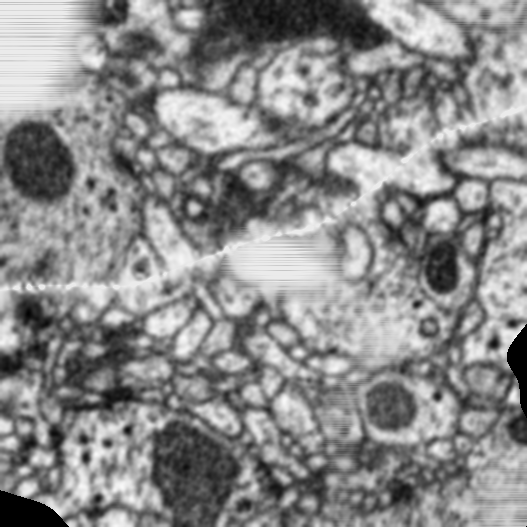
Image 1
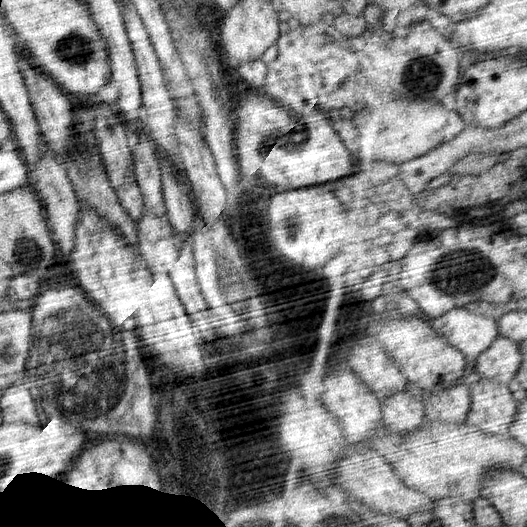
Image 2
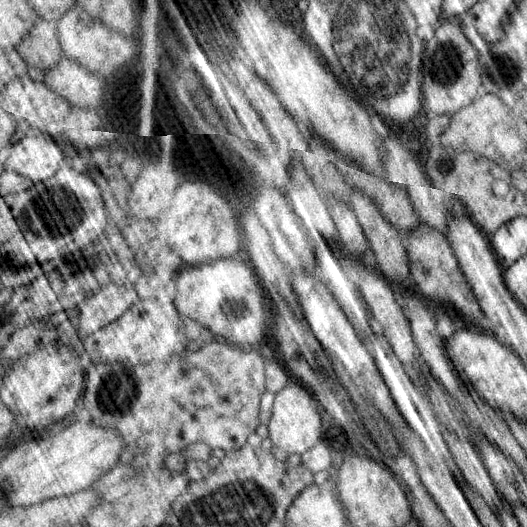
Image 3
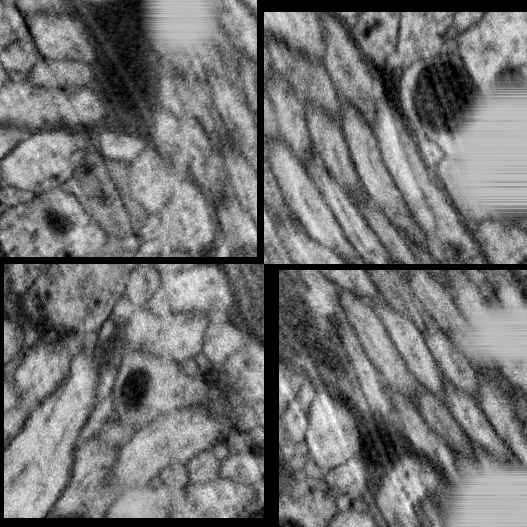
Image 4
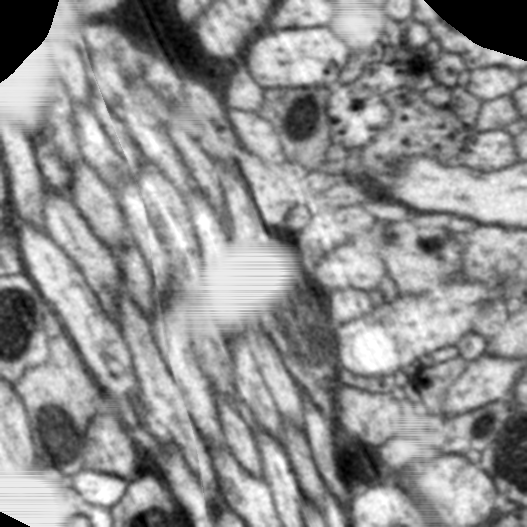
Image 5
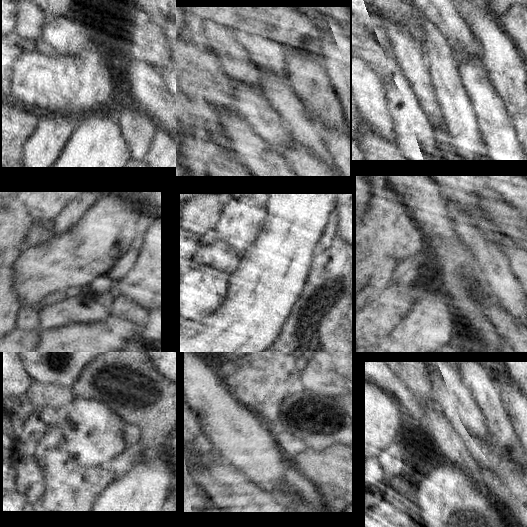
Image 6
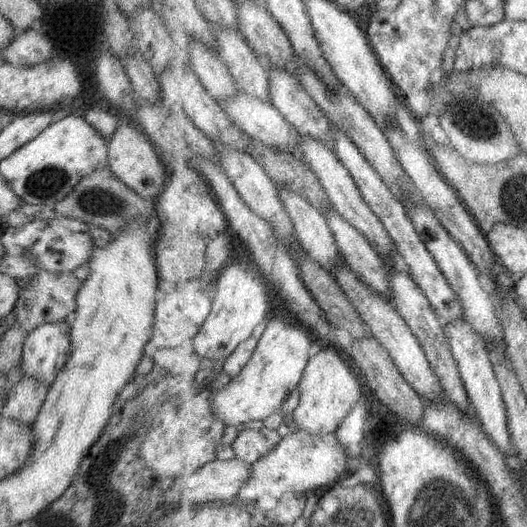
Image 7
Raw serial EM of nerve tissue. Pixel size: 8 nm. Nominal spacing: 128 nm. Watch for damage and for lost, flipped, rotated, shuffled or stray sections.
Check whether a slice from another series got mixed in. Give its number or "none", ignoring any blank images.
1

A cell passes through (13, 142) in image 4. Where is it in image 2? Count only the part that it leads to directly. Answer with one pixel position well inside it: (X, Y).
(500, 362)

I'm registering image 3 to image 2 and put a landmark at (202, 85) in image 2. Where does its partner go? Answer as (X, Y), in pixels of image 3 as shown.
(329, 367)

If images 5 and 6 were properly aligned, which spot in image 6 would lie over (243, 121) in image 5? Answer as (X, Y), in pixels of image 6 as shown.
(171, 157)

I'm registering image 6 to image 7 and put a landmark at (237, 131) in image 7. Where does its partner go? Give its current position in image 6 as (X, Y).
(259, 143)

